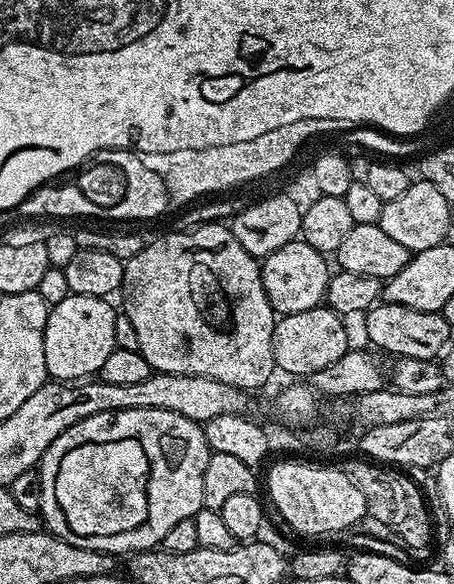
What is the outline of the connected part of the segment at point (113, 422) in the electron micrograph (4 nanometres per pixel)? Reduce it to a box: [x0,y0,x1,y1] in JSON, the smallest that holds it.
[38,409,209,557]

